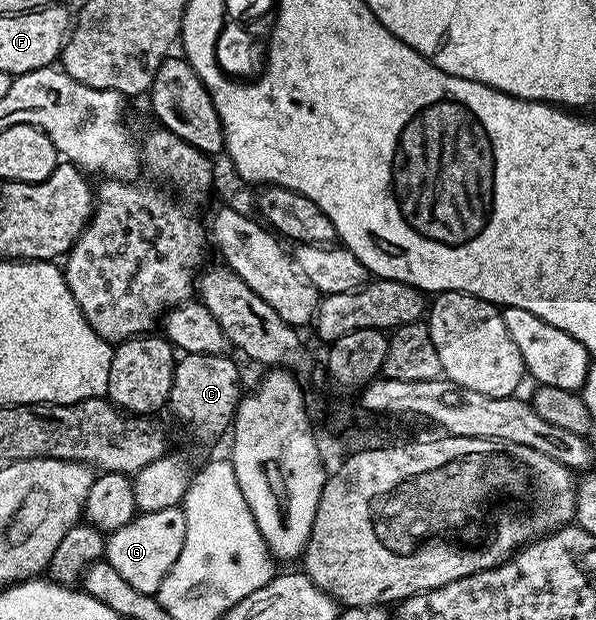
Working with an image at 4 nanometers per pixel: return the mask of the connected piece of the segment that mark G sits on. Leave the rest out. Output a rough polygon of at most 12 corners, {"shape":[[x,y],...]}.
{"shape":[[180,507],[138,513],[106,537],[104,559],[157,594],[184,551]]}

